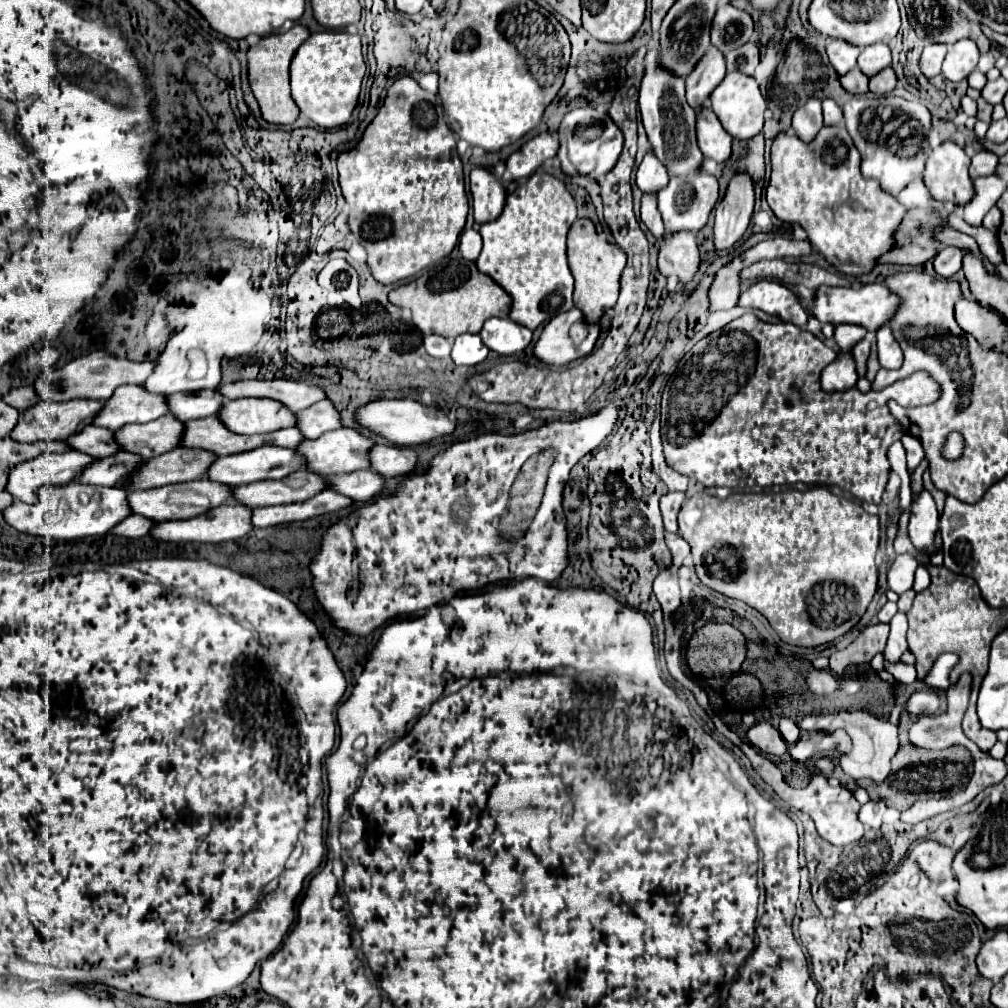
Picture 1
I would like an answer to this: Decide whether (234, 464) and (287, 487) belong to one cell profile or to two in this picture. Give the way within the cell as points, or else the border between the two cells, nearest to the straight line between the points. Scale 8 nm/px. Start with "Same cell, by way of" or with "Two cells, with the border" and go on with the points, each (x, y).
Two cells, with the border (232, 487), (264, 480), (280, 481), (280, 478), (288, 477), (288, 474), (295, 473), (296, 470), (307, 469)

